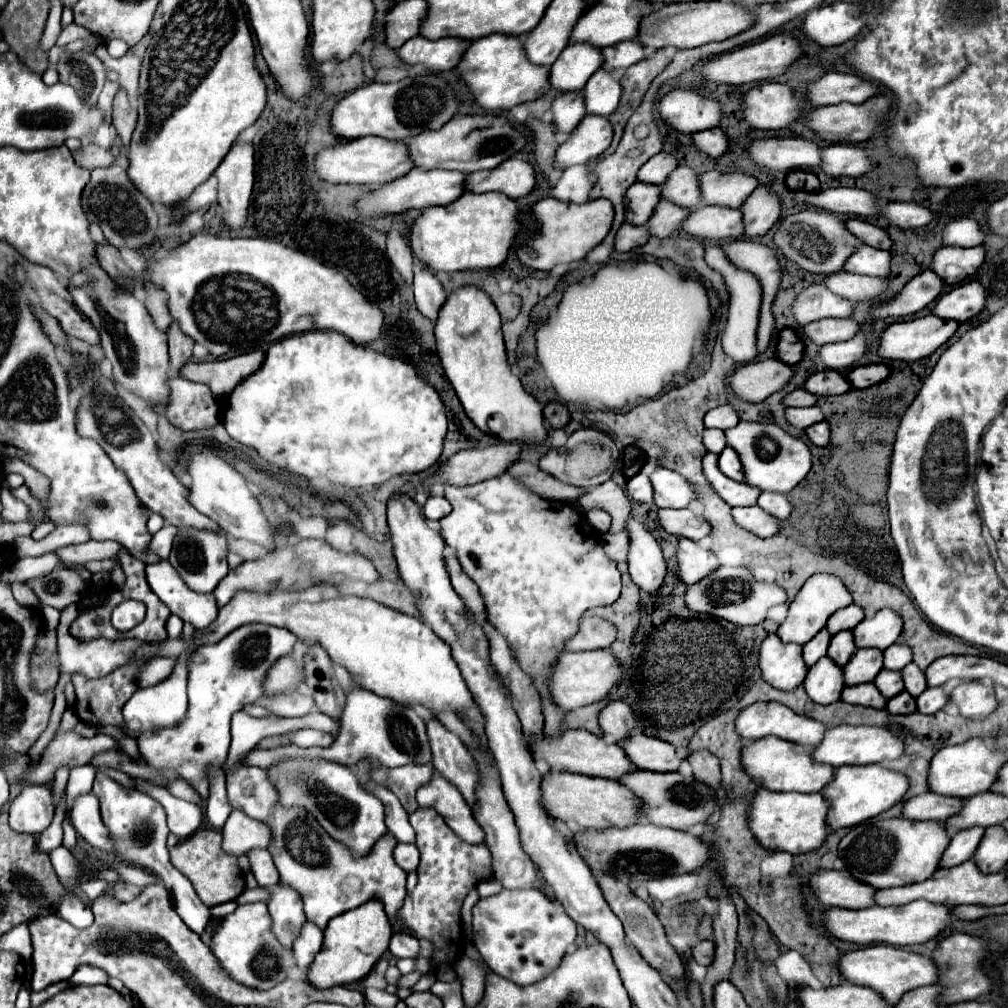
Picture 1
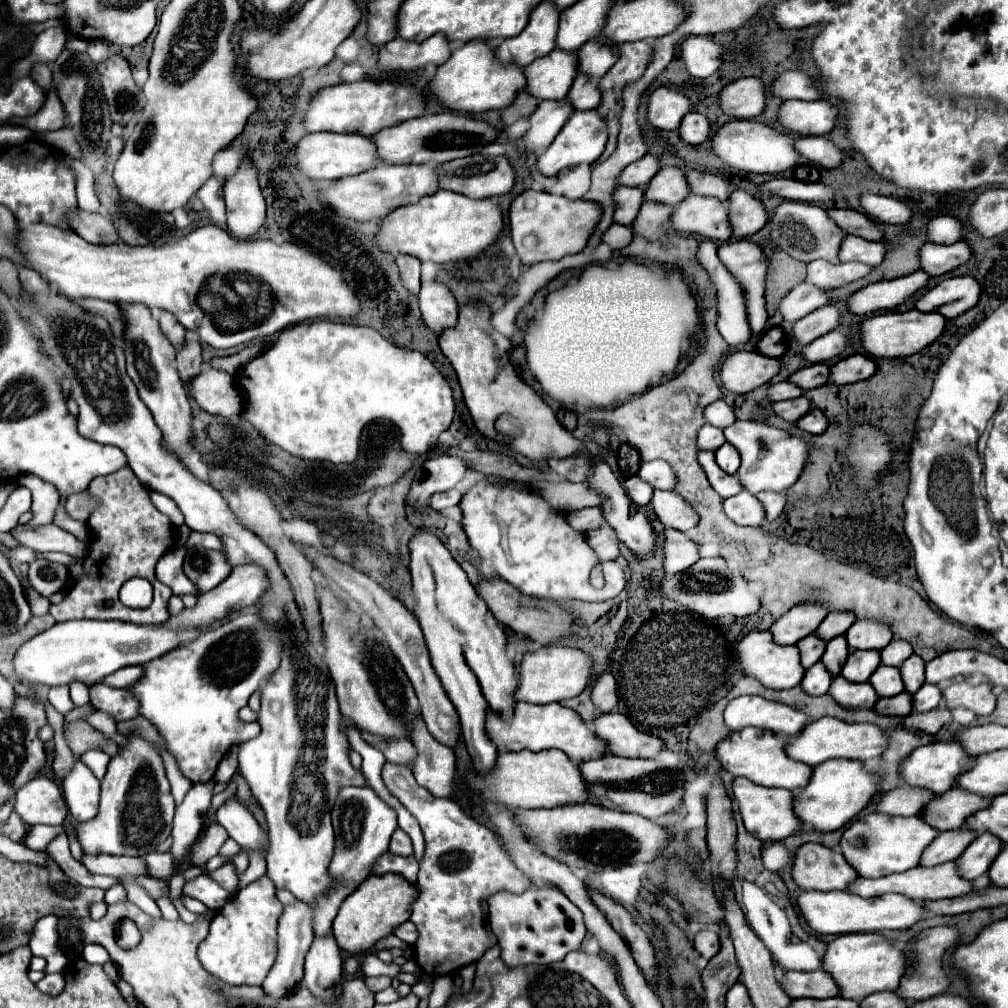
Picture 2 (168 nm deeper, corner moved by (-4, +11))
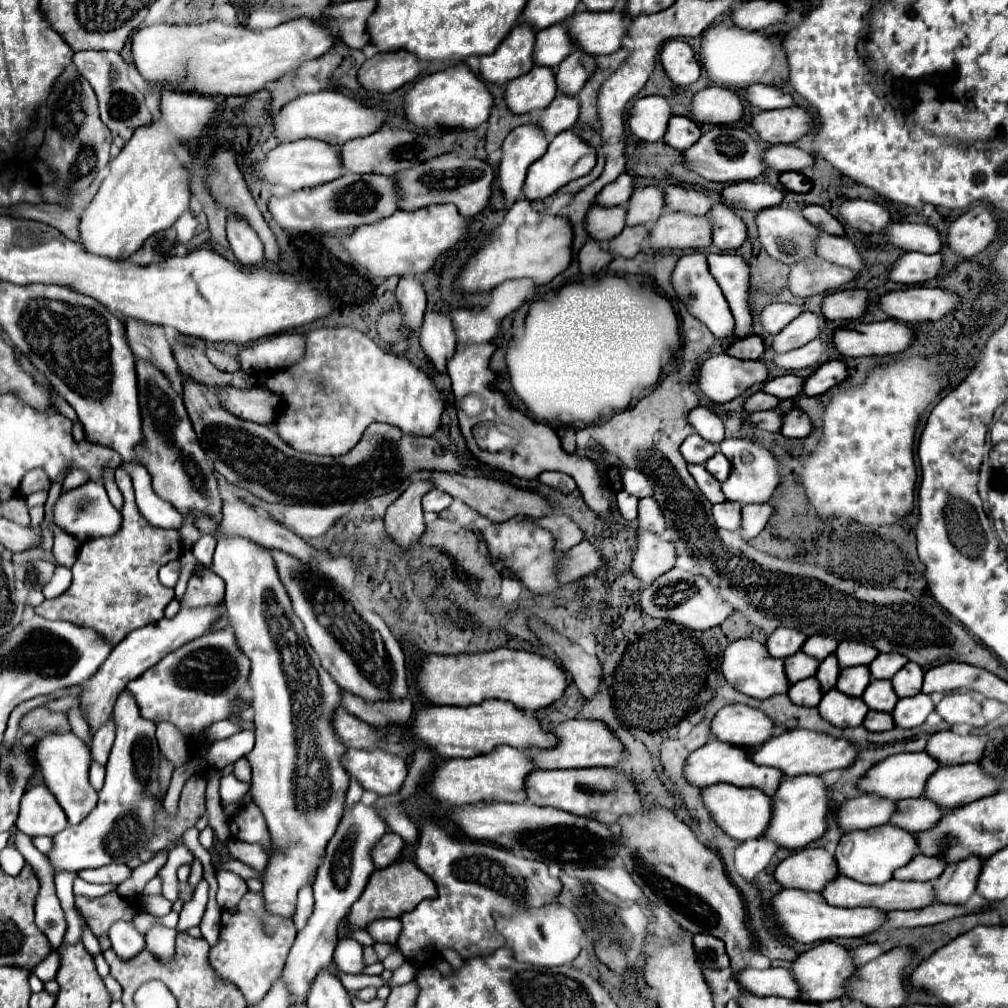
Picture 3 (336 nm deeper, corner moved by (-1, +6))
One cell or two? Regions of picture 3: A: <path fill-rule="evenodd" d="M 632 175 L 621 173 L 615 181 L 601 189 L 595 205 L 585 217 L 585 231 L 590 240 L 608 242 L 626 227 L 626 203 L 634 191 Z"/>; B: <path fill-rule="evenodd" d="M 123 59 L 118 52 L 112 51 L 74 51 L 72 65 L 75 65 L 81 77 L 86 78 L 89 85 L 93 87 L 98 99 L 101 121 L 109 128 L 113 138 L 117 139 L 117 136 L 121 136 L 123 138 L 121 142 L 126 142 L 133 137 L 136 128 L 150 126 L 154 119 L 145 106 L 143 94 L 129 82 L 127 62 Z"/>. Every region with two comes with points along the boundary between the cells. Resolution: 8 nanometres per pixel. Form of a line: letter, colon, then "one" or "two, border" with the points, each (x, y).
A: two, border (595, 205), (621, 205), (624, 208)
B: one

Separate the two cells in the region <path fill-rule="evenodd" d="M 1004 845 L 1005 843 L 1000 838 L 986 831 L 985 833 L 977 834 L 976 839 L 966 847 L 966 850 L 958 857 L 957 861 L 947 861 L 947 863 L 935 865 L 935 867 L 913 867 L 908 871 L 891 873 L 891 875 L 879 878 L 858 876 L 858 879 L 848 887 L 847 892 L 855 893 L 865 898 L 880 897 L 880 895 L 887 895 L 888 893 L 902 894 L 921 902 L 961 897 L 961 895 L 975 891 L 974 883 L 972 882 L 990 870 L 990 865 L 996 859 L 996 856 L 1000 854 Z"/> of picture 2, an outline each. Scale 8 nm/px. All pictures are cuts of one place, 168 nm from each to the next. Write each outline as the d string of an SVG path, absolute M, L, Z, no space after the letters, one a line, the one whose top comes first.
M989 831L977 834L957 859L958 872L963 879L974 881L990 870L990 865L1000 854L1005 843Z
M947 861L935 867L913 867L908 871L901 873L891 873L885 877L879 878L865 878L858 876L858 879L851 883L847 892L855 893L860 897L875 898L880 895L887 895L888 893L902 894L917 901L939 900L944 898L961 897L961 895L975 891L974 883L963 879L958 872L957 861Z

